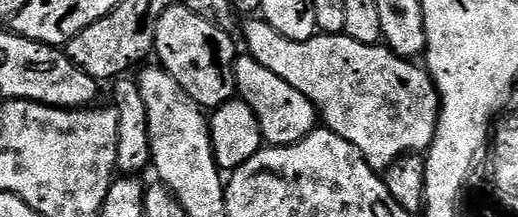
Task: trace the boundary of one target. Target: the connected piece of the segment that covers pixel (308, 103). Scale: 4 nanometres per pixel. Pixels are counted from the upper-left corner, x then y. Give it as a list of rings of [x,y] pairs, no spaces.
[[[243,56],[235,61],[234,85],[237,97],[252,108],[266,146],[291,146],[307,138],[319,125],[320,115],[312,100],[308,100],[304,92],[296,92],[288,80],[280,80],[276,72],[264,68],[264,64],[252,57]]]

